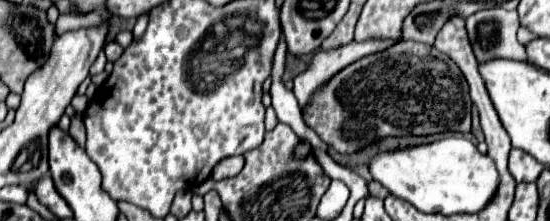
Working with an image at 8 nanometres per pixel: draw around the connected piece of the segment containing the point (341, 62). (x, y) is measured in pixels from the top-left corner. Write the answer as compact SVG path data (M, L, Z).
M365 40L365 42L349 42L345 46L333 48L333 50L319 50L313 60L309 62L307 70L299 72L293 78L293 94L303 108L307 108L307 104L311 104L311 96L327 82L331 80L331 76L335 76L335 72L341 72L343 68L347 68L347 64L375 54L375 52L383 52L387 50L391 44L395 44L395 40Z

